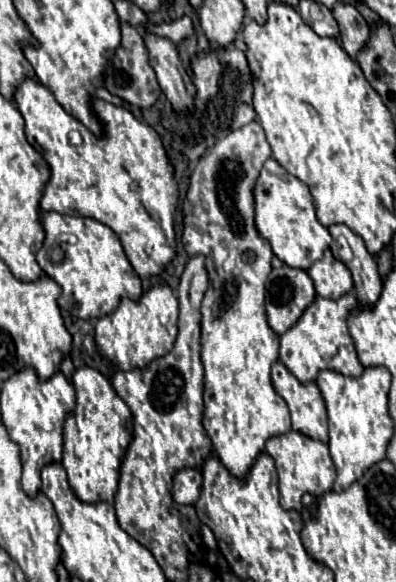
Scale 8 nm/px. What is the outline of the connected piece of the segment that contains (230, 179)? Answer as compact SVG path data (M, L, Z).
M254 120L234 132L230 132L228 136L224 136L222 140L218 140L208 154L204 154L198 162L198 166L194 168L192 176L190 176L190 186L188 186L188 192L186 192L186 198L182 200L182 246L186 250L186 254L190 258L194 258L196 254L204 256L206 258L206 272L208 272L208 280L210 280L210 288L206 290L204 294L204 300L202 300L202 364L204 364L204 420L202 420L202 426L204 430L208 432L208 438L212 440L212 446L220 458L220 462L230 470L230 474L242 478L250 466L254 464L256 456L264 450L264 442L270 438L270 436L278 436L278 434L284 434L290 430L290 412L288 412L288 406L284 402L284 398L274 390L272 386L272 380L270 380L270 366L272 362L278 360L278 336L270 330L268 322L266 322L266 312L264 312L264 294L266 294L266 278L268 274L272 272L272 266L270 266L270 260L272 260L272 248L268 246L268 240L266 238L260 238L258 230L256 230L256 224L254 224L254 198L252 198L252 186L256 184L256 178L260 176L260 170L262 170L262 164L270 158L270 144L264 136L264 130L262 126Z

